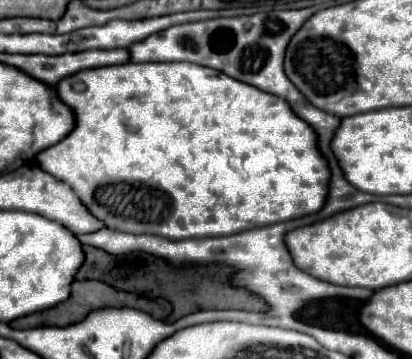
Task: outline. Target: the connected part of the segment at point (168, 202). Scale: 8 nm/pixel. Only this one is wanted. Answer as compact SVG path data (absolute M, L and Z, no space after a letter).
M125 63L125 67L103 67L97 71L83 71L83 75L71 75L69 79L63 79L63 83L57 85L57 93L61 95L61 101L65 105L75 107L77 127L73 129L73 135L65 137L61 143L37 155L37 163L41 163L45 171L55 175L63 183L69 183L77 191L79 199L89 205L89 211L107 227L133 233L151 233L167 239L221 237L249 231L253 227L265 227L313 215L319 213L327 203L331 171L319 151L315 129L301 117L297 117L293 109L289 109L289 103L285 99L277 99L271 93L259 91L257 87L231 79L229 75L219 73L217 69L193 63Z

